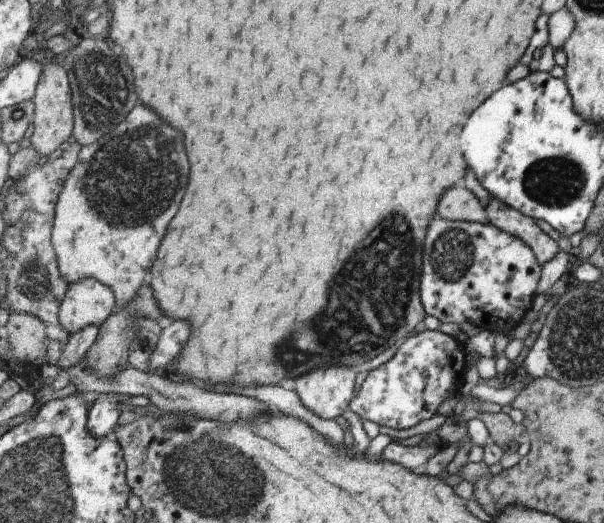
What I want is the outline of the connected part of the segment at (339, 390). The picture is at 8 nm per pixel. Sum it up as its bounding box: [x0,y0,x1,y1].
[295,365,357,421]

